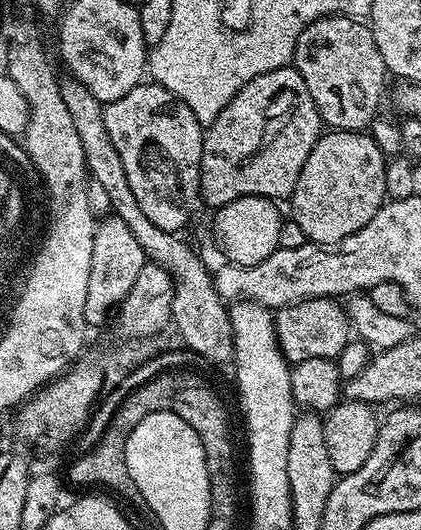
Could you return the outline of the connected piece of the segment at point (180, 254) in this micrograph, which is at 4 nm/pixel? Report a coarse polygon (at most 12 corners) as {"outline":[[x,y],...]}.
{"outline":[[60,81],[89,178],[147,262],[175,279],[171,322],[195,354],[232,361],[229,310],[178,233],[141,212],[104,103]]}

